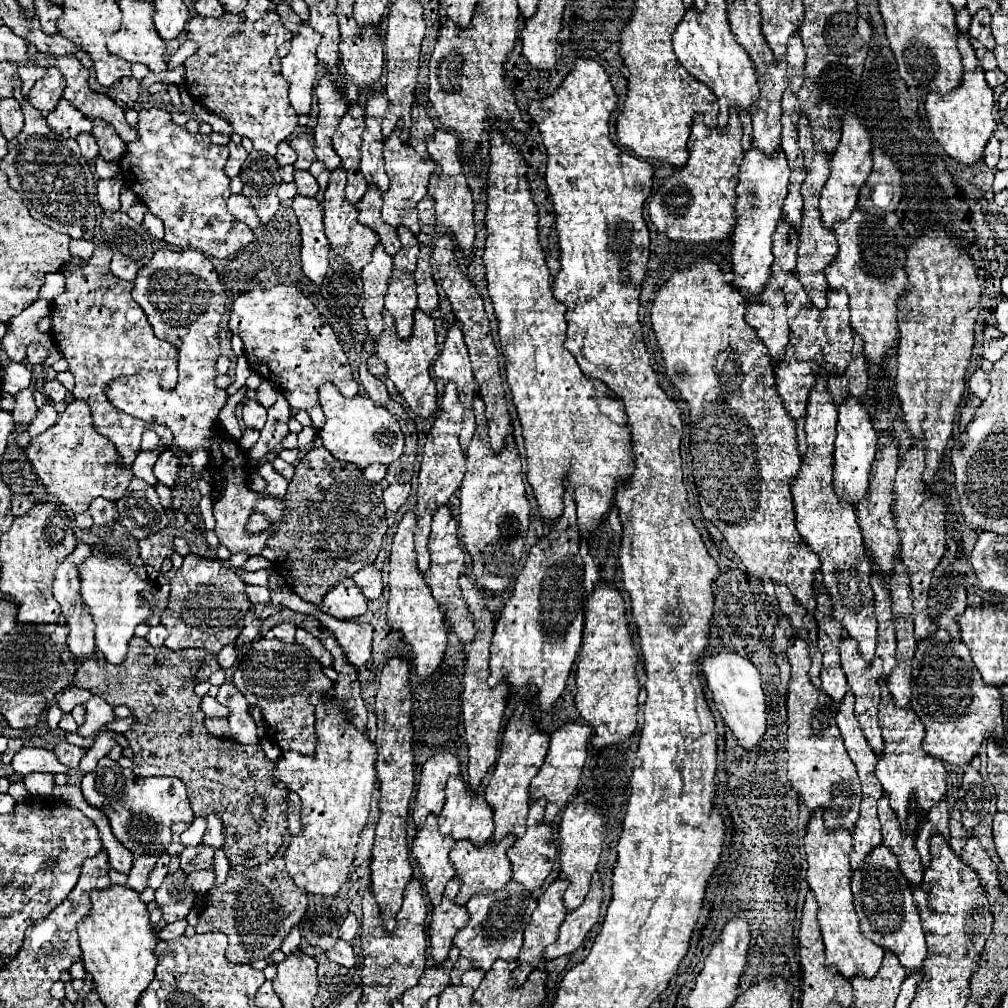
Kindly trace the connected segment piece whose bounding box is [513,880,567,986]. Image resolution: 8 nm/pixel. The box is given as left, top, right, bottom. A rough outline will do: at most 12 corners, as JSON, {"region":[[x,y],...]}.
{"region":[[555,880],[539,898],[525,930],[515,984],[541,962],[545,946],[565,920],[567,880]]}

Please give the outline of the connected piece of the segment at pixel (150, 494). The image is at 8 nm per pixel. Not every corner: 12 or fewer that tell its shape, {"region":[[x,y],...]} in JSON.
{"region":[[135,478],[117,500],[121,524],[139,540],[169,522],[153,486]]}

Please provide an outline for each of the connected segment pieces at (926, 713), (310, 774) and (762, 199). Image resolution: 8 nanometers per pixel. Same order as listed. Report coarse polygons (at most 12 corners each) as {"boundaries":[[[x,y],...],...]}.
{"boundaries":[[[945,630],[917,644],[923,750],[969,764],[1001,740],[1001,694]],[[313,694],[313,756],[275,778],[301,798],[287,872],[309,894],[349,880],[377,750]],[[751,148],[739,166],[733,284],[753,302],[771,276],[789,166]]]}

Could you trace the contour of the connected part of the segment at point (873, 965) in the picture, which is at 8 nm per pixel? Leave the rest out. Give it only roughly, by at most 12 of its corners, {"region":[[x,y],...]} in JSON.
{"region":[[849,830],[805,836],[807,882],[819,904],[825,964],[873,978],[883,954],[859,932]]}

